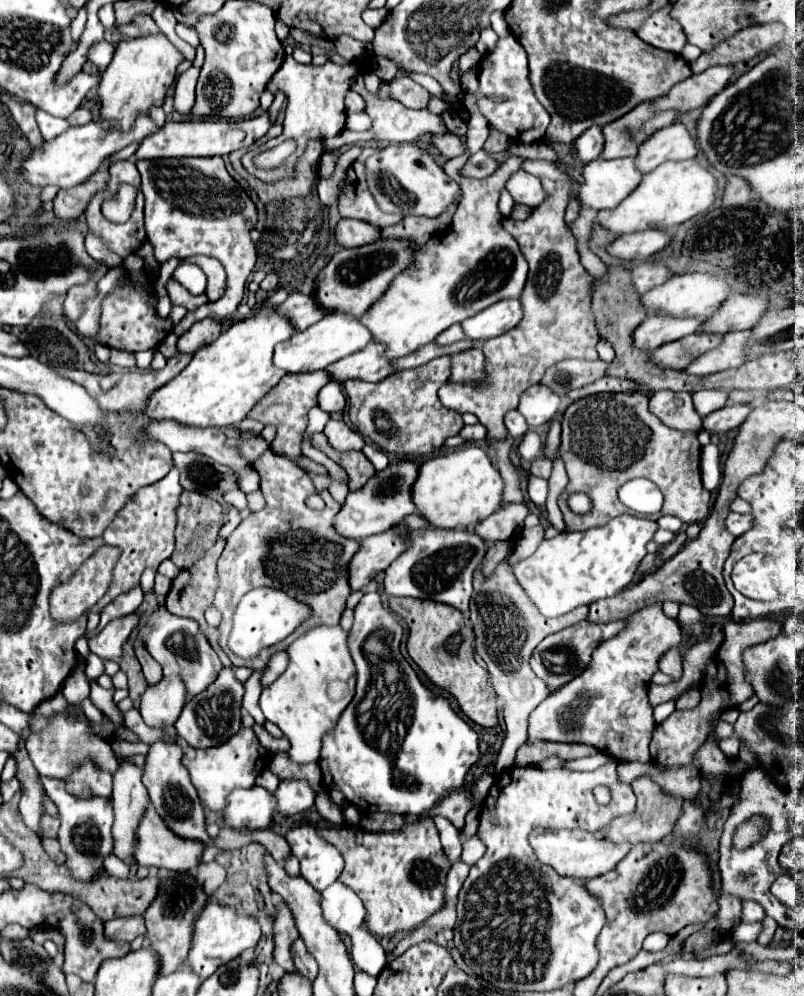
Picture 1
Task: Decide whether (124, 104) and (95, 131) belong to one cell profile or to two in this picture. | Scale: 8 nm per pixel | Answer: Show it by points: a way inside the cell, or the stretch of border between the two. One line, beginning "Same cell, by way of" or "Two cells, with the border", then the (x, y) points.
Two cells, with the border (101, 120), (102, 122), (110, 123), (110, 125)

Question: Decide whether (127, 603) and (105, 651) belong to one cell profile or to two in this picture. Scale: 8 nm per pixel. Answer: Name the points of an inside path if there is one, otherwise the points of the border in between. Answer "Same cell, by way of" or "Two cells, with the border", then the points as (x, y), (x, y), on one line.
Two cells, with the border (89, 638), (100, 633), (101, 629), (104, 629), (113, 619), (136, 613)

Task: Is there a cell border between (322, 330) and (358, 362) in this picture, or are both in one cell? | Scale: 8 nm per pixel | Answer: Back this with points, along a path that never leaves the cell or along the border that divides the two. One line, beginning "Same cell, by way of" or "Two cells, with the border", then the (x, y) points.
Two cells, with the border (325, 370), (335, 361), (340, 361), (343, 357), (348, 357), (364, 349), (372, 342)

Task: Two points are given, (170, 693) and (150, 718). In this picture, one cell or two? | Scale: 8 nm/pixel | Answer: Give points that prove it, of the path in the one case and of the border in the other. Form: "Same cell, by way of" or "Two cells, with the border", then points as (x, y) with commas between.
Same cell, by way of (167, 693)

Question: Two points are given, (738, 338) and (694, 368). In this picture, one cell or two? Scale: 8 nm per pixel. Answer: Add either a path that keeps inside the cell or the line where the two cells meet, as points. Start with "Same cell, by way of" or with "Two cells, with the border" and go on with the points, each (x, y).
Same cell, by way of (721, 360)

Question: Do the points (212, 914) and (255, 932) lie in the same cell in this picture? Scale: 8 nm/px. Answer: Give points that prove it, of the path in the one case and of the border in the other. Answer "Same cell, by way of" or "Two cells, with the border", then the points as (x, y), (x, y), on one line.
Same cell, by way of (230, 934)

